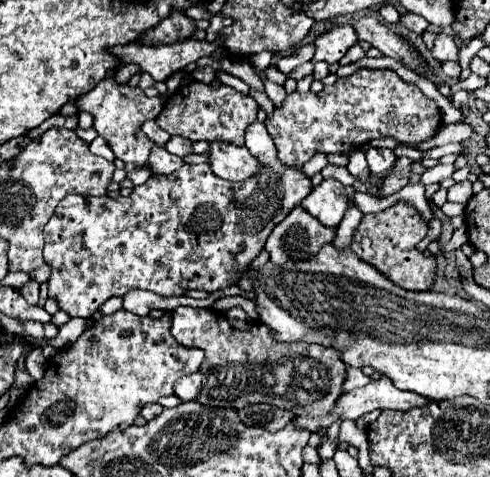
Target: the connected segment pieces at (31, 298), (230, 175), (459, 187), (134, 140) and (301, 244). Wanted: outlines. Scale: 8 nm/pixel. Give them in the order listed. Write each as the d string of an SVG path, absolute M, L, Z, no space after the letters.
M37 281L25 283L19 291L21 291L21 295L25 297L25 301L27 301L29 305L37 305L37 299L39 299L39 283L37 283Z
M209 141L209 165L211 171L227 181L243 181L261 173L259 161L247 151L247 147L231 145L227 141Z
M461 181L461 183L455 183L455 185L449 189L447 201L465 205L465 203L471 199L471 195L473 195L473 193L471 193L471 183L469 183L469 181Z
M113 73L107 79L103 79L91 93L79 97L75 101L75 105L81 111L87 111L95 117L97 133L109 143L109 147L113 149L117 159L121 159L123 163L133 163L133 165L145 165L147 163L147 157L151 153L153 143L141 131L141 125L147 119L155 119L161 113L161 109L163 109L163 99L161 97L149 99L139 87L117 85L115 83L115 73Z
M295 207L269 235L265 249L271 253L271 263L283 265L315 255L325 243L333 241L335 229L327 229L315 217Z

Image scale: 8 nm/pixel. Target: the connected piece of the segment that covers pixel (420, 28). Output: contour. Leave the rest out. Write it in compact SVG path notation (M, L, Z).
M411 13L403 15L403 17L401 17L401 23L403 23L409 31L413 31L413 33L417 33L417 35L423 35L425 29L429 27L429 23L423 21L423 17L419 17L419 15L411 15Z

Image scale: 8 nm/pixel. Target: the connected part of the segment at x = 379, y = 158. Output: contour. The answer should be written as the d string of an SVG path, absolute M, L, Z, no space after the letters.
M369 149L365 155L369 161L371 173L377 173L377 175L387 175L397 159L391 149Z

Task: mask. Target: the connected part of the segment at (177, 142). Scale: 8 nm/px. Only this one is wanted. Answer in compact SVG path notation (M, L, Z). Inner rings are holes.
M171 137L165 149L177 157L185 157L191 153L191 141L187 141L185 137Z

